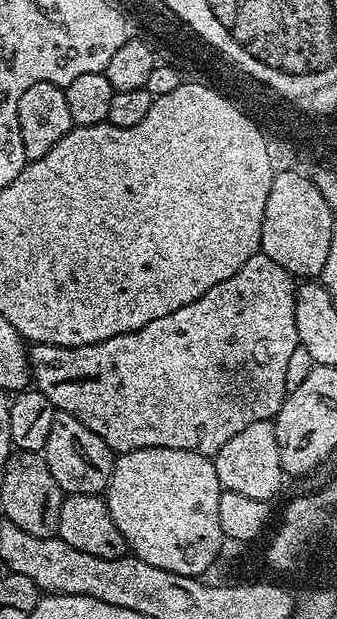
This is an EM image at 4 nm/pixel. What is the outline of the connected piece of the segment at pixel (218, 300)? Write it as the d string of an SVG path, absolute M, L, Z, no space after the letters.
M256 252L252 255L252 259L248 259L248 263L244 263L244 267L240 267L240 271L236 271L236 275L232 275L232 279L216 283L216 287L200 295L196 303L188 303L188 307L180 307L180 311L172 311L172 315L164 315L164 319L152 319L152 323L136 331L121 333L112 339L80 347L31 344L28 352L33 388L39 389L53 403L57 412L72 415L80 419L80 423L84 423L88 431L96 431L96 435L100 435L100 439L104 439L104 443L108 443L108 447L113 449L115 454L131 453L137 449L179 449L207 455L216 454L220 451L220 447L224 447L224 443L228 443L228 439L232 439L232 435L244 431L248 423L269 421L277 417L280 407L286 402L284 374L288 372L288 358L299 344L296 335L295 288L295 278L287 269L280 267L280 263L268 259L266 253Z

